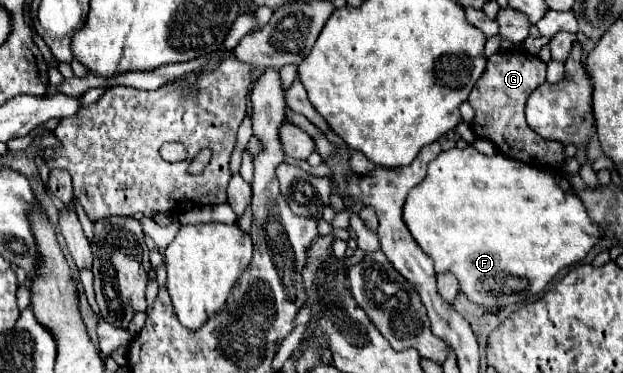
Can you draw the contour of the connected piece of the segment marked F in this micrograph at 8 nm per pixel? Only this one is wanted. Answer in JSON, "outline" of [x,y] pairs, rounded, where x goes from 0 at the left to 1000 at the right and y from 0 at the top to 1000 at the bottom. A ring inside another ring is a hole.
{"outline":[[[759,391],[746,397],[746,402],[737,402],[737,397],[721,397],[714,408],[708,408],[692,440],[689,440],[689,461],[685,461],[685,477],[676,488],[676,499],[663,504],[653,525],[653,542],[650,542],[650,558],[647,558],[647,590],[660,622],[660,633],[666,638],[666,649],[679,665],[682,681],[689,681],[695,697],[698,697],[698,729],[727,729],[737,751],[737,767],[740,777],[750,788],[750,799],[782,831],[795,831],[795,826],[811,826],[811,820],[820,820],[820,815],[833,815],[833,810],[843,810],[849,794],[859,794],[859,788],[868,788],[875,777],[875,767],[884,756],[884,745],[907,713],[917,713],[920,702],[929,702],[936,697],[945,670],[961,649],[961,638],[968,633],[968,617],[965,617],[965,601],[958,606],[945,574],[942,574],[942,558],[936,547],[936,536],[920,520],[920,515],[907,515],[894,477],[888,477],[884,466],[875,466],[843,434],[830,434],[823,424],[814,424],[807,413],[791,413],[791,418],[778,418],[772,408],[766,408]]]}

